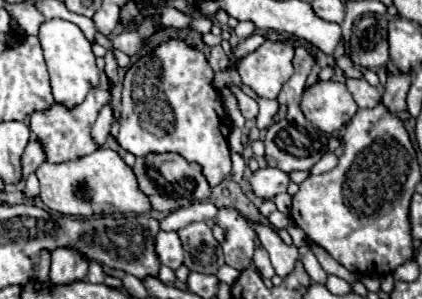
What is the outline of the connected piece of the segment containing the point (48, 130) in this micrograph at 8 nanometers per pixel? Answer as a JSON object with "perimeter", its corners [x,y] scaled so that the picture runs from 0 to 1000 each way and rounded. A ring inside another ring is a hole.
{"perimeter":[[[225,288],[206,328],[173,355],[173,361],[159,361],[149,348],[135,348],[126,341],[111,368],[88,368],[69,388],[69,428],[73,441],[83,448],[83,462],[102,482],[102,508],[107,508],[107,542],[121,542],[121,548],[145,548],[145,542],[159,542],[159,535],[178,535],[187,522],[201,522],[201,515],[216,515],[230,488],[225,475],[216,468],[216,421],[225,415],[230,401],[230,381],[239,375],[239,361],[249,348],[263,341],[263,294],[249,294],[249,288]]]}

